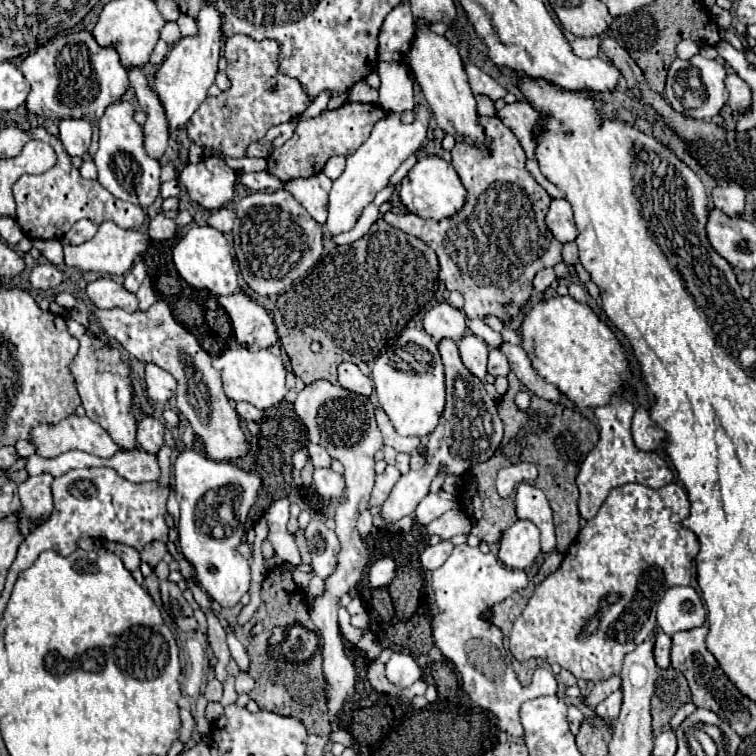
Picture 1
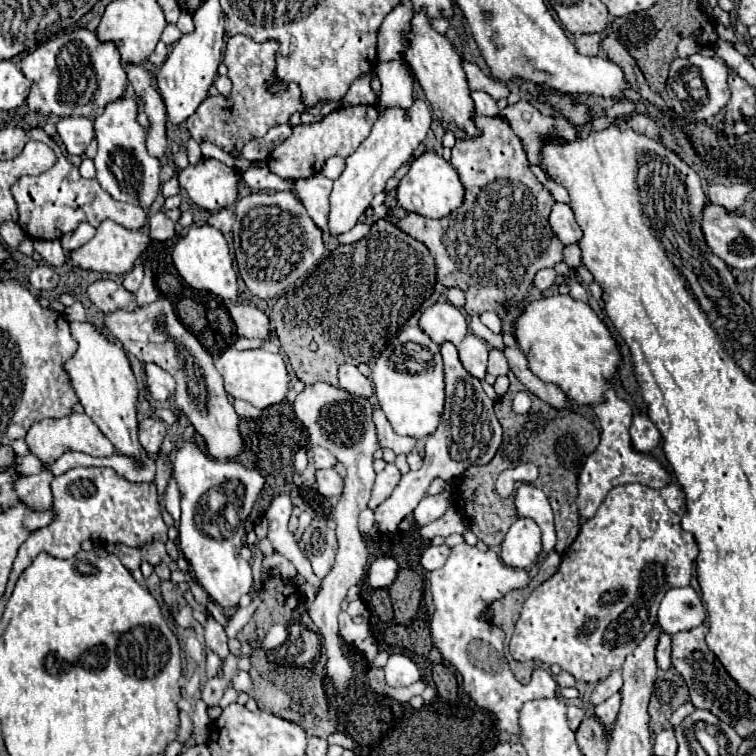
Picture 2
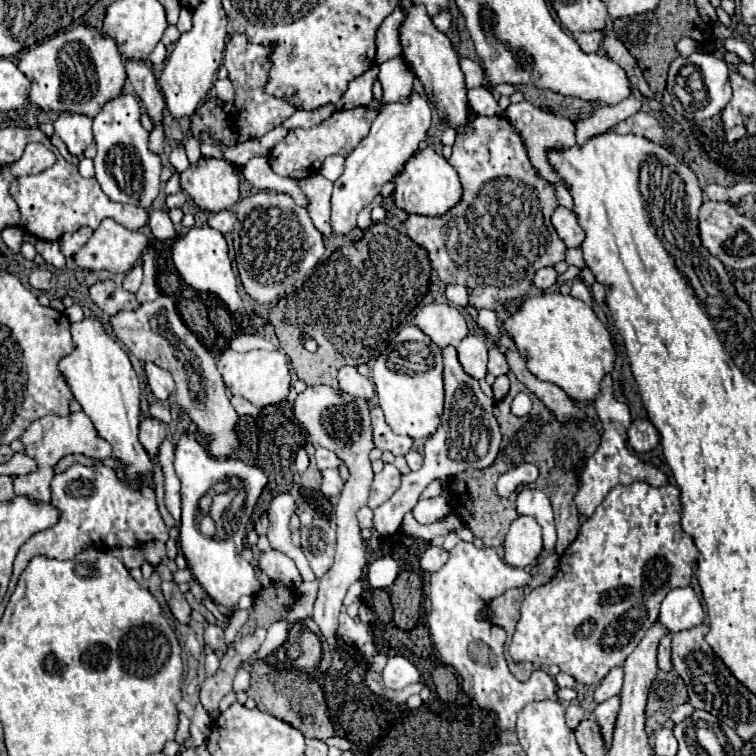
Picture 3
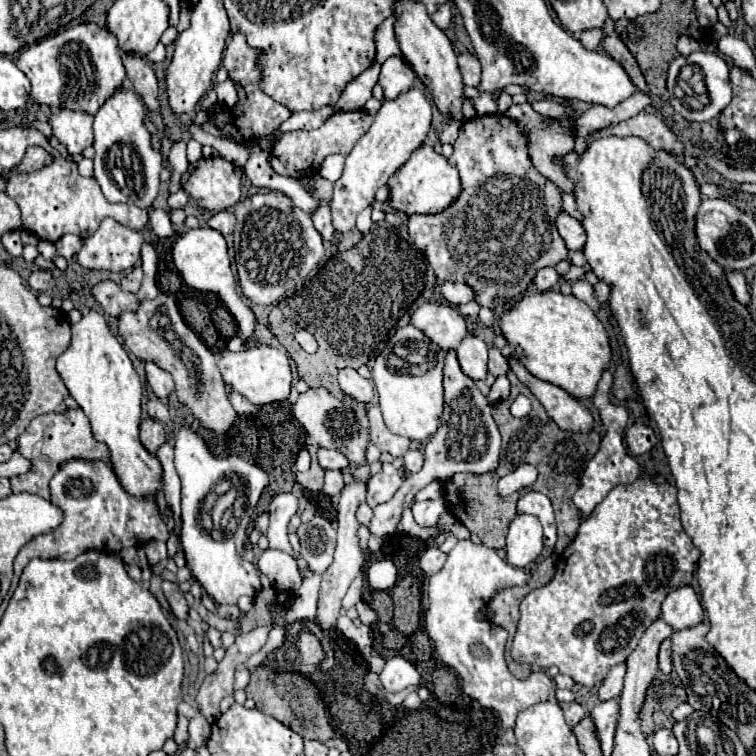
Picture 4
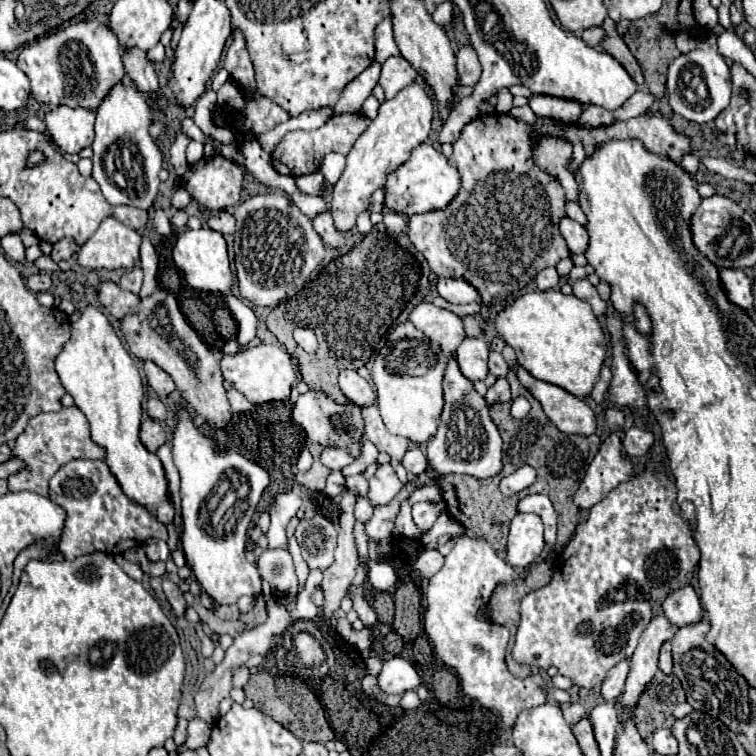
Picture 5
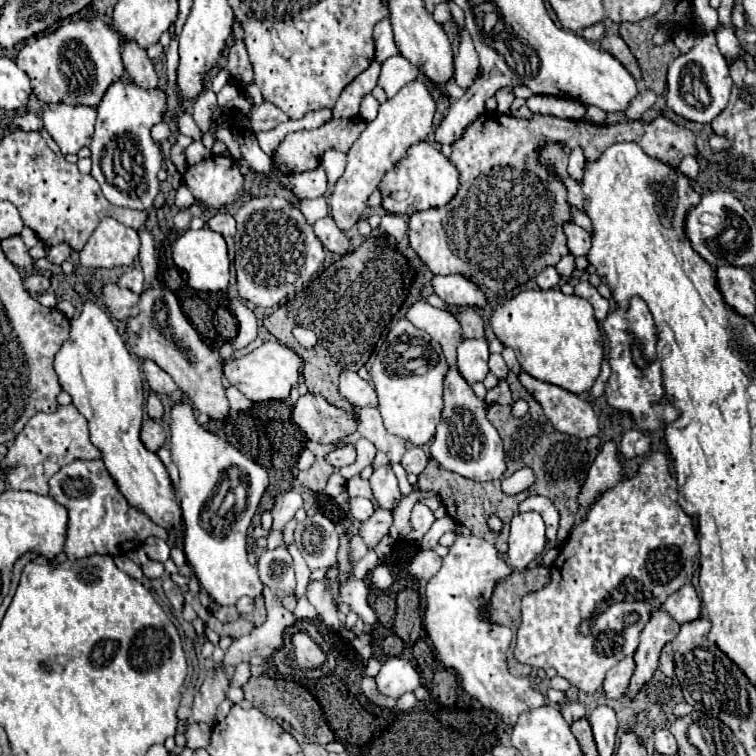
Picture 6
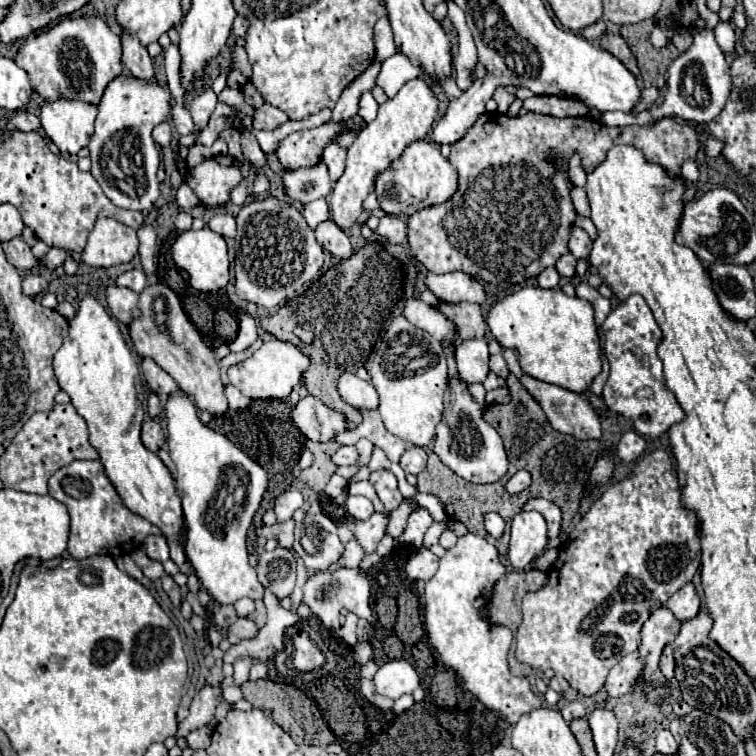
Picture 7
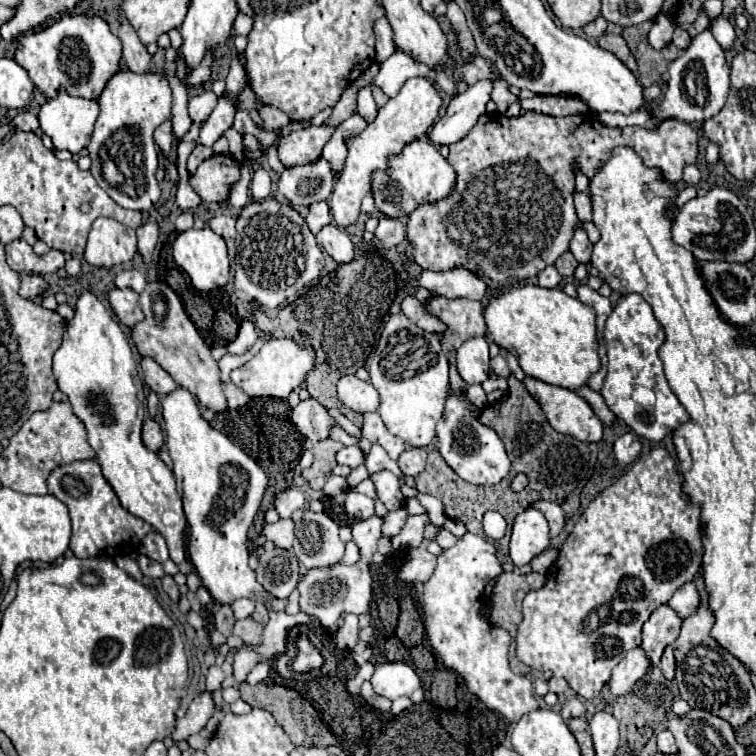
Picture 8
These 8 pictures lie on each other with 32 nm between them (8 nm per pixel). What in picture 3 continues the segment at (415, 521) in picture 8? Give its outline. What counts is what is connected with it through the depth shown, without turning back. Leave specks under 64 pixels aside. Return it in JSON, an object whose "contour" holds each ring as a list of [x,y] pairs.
{"contour":[[[448,492],[440,494],[438,498],[430,498],[430,500],[420,500],[412,514],[416,518],[418,524],[434,524],[436,520],[440,520],[442,516],[446,516],[450,512],[448,506]]]}

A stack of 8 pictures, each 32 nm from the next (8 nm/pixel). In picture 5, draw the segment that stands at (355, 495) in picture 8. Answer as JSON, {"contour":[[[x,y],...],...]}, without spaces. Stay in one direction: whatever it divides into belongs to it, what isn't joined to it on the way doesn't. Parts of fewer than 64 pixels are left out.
{"contour":[[[360,498],[360,500],[356,500],[356,504],[354,504],[354,516],[356,516],[356,520],[360,520],[360,522],[368,522],[370,520],[370,516],[372,516],[372,504],[366,500],[366,498]]]}

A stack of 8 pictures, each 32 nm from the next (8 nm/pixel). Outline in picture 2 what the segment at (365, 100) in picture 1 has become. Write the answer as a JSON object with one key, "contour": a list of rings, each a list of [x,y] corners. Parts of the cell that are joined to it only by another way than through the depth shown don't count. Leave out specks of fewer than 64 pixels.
{"contour":[[[370,70],[368,74],[360,76],[358,80],[354,80],[346,92],[346,96],[340,100],[340,106],[348,108],[348,106],[358,106],[358,104],[374,104],[376,96],[370,88],[370,80],[376,76],[376,70]]]}

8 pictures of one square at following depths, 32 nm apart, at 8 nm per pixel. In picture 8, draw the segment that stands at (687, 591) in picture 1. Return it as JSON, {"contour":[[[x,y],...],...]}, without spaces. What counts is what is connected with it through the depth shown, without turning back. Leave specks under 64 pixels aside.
{"contour":[[[686,582],[682,588],[678,588],[674,592],[674,596],[670,598],[668,604],[678,612],[680,618],[686,618],[692,612],[696,612],[696,608],[700,604],[700,596],[698,596],[696,584],[694,582]]]}

